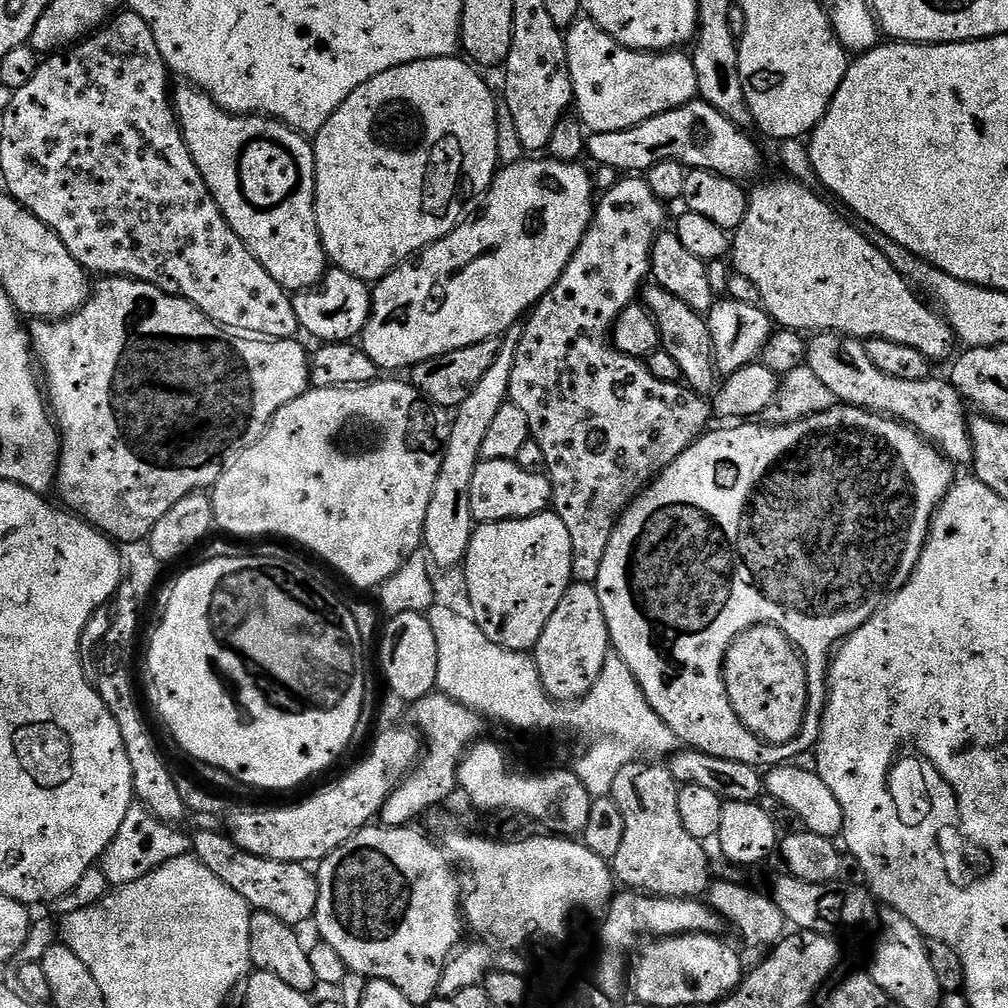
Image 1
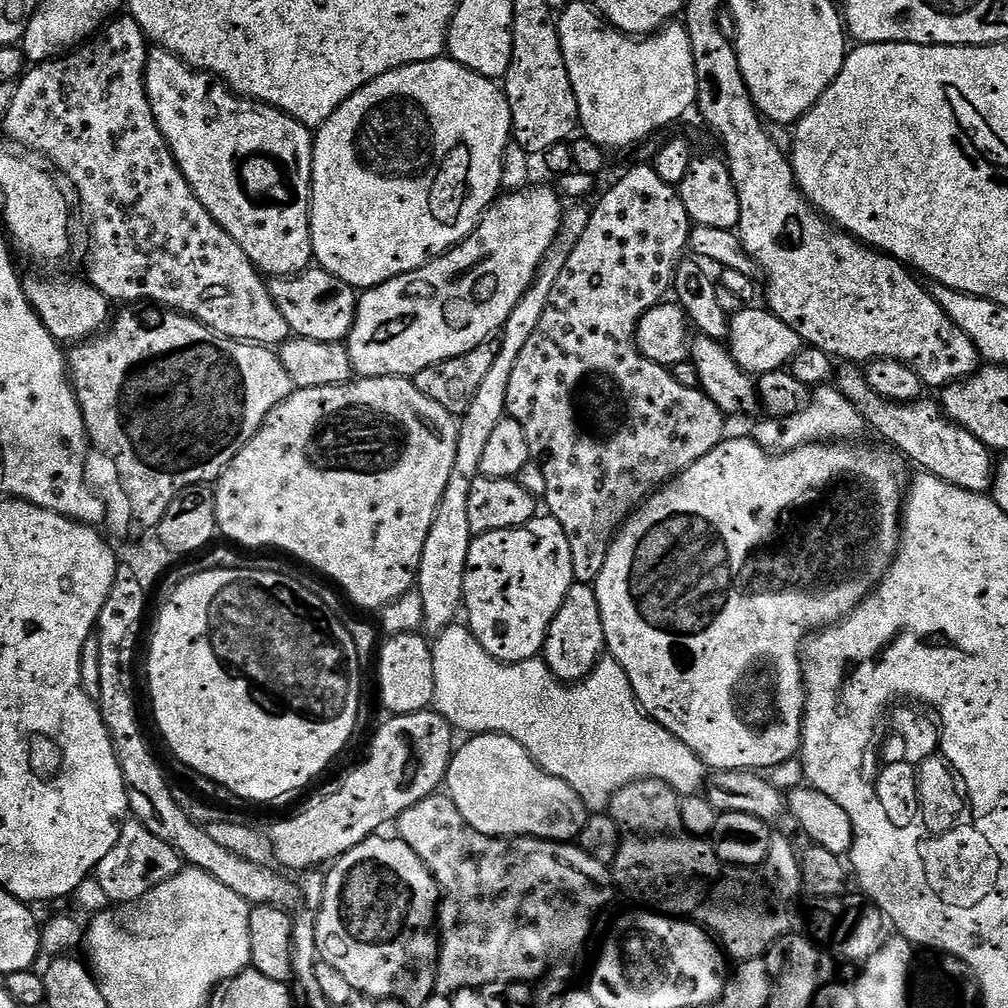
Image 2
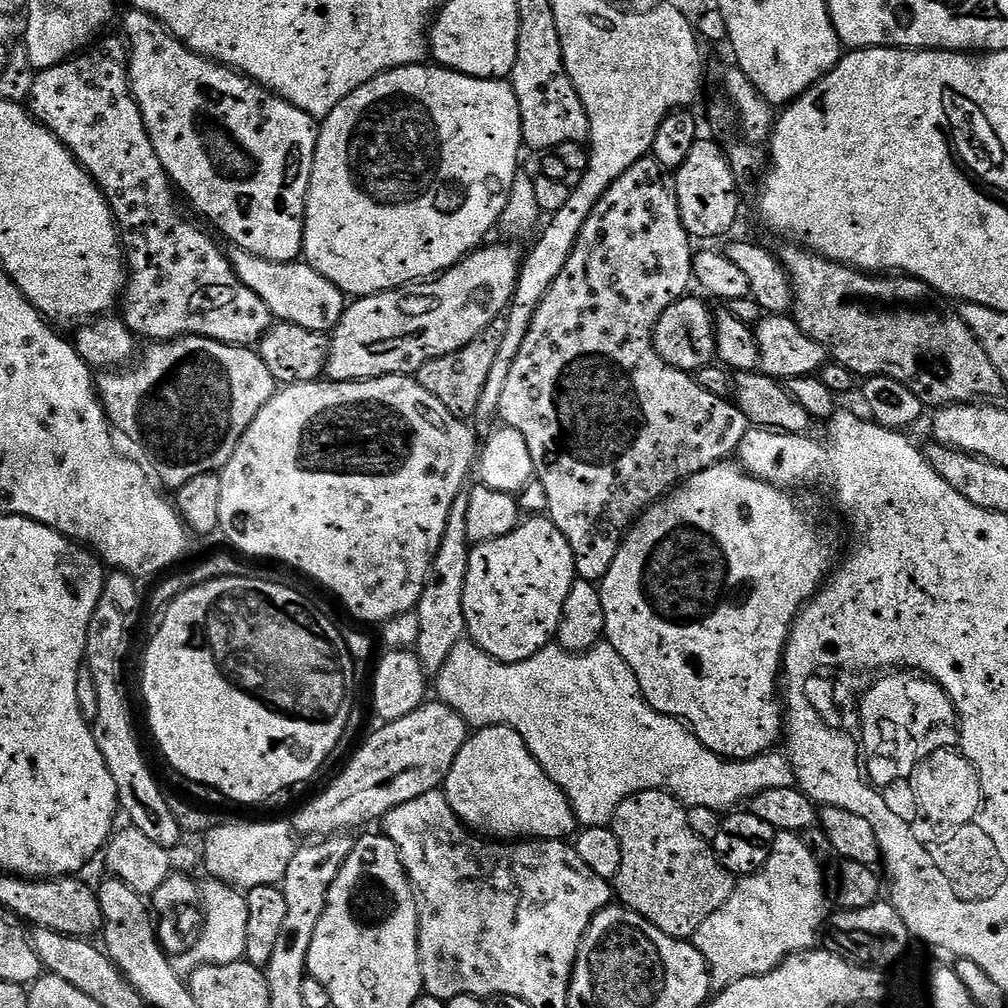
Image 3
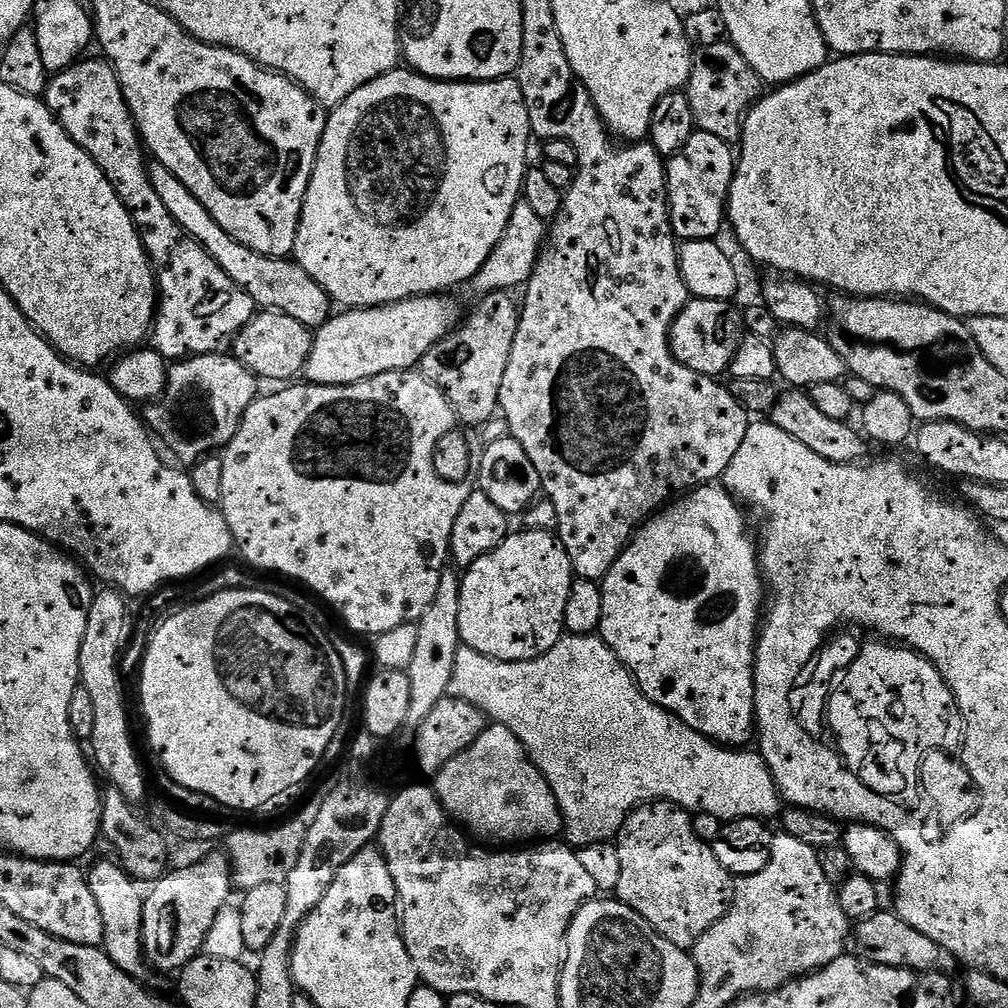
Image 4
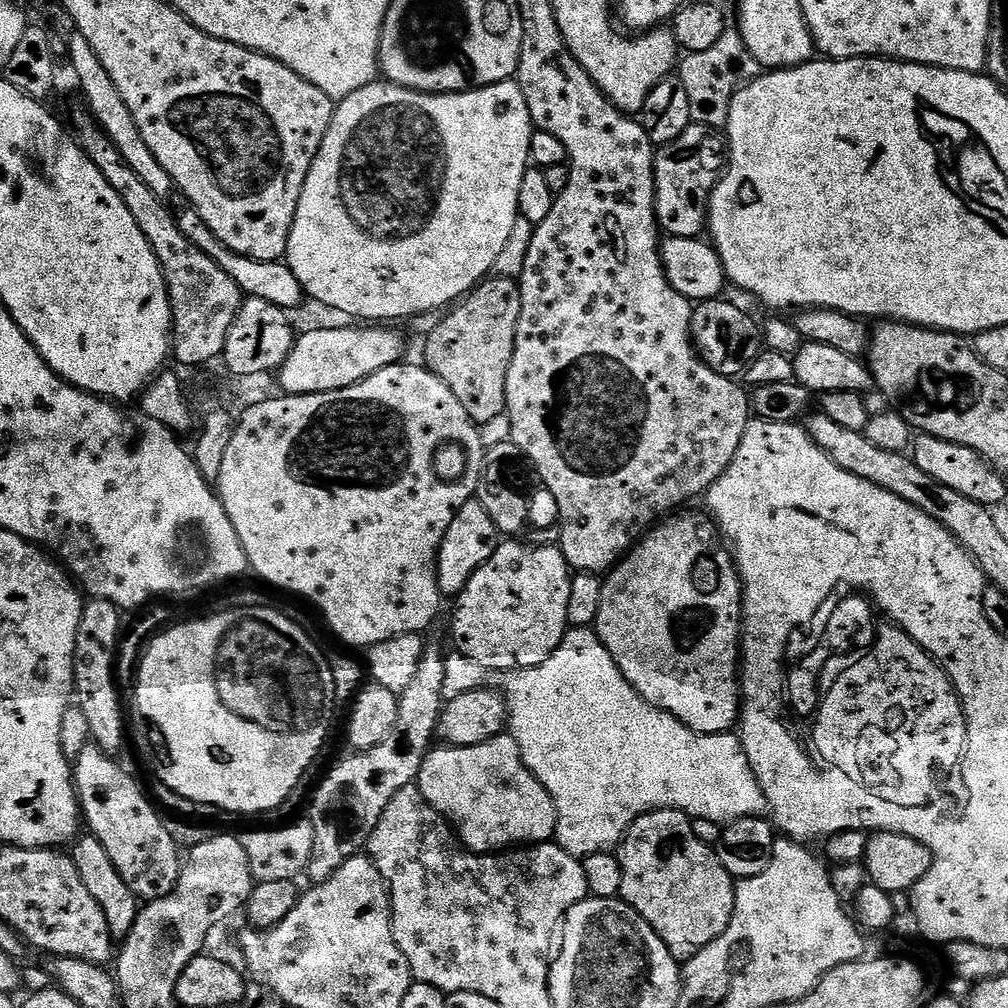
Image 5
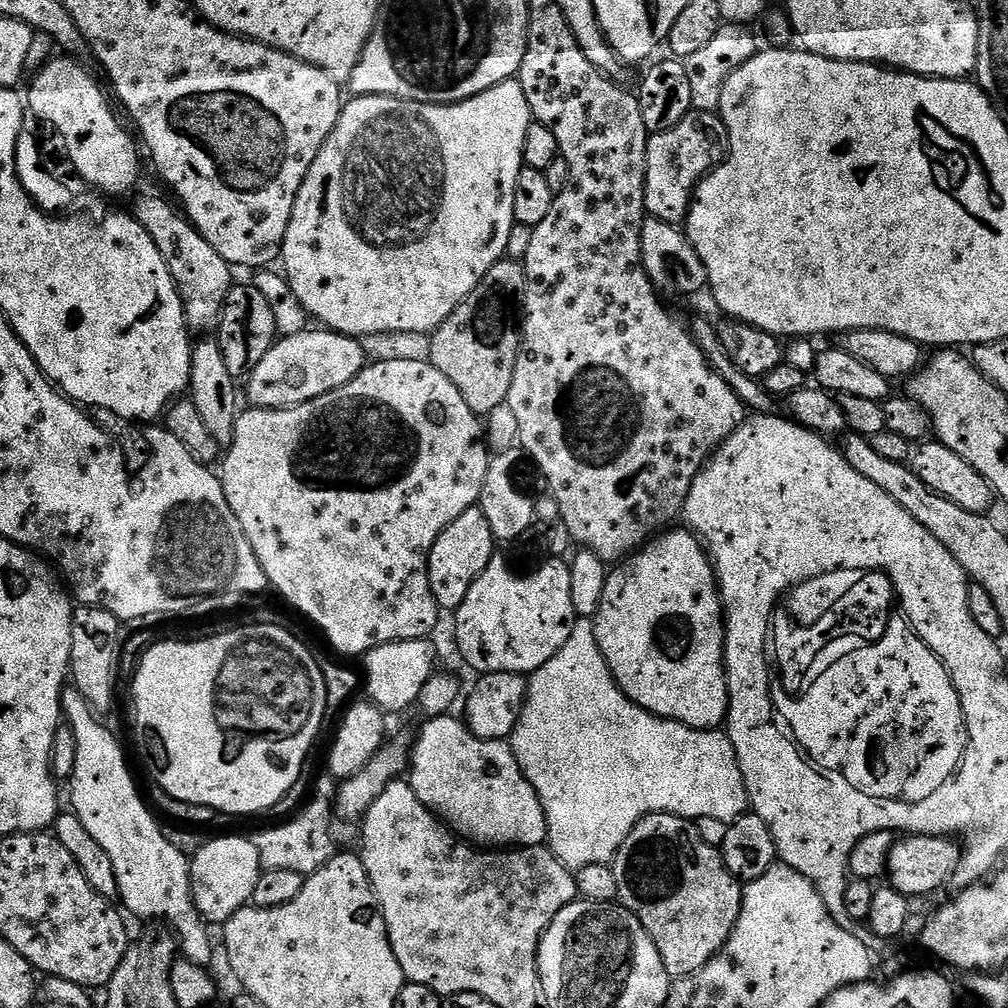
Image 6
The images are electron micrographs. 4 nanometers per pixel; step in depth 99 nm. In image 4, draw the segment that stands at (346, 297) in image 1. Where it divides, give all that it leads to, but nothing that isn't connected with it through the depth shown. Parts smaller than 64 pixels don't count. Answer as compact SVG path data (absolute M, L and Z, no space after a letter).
M153 159L149 163L148 173L150 186L154 186L158 198L162 198L166 210L170 210L174 222L178 222L184 233L198 242L198 246L202 246L202 250L206 250L206 254L210 254L210 258L222 266L222 270L226 270L230 282L250 294L257 309L290 314L290 318L298 318L302 326L313 330L321 328L333 315L334 305L326 290L322 290L322 286L318 286L318 282L314 282L314 278L310 278L310 274L306 274L306 270L302 270L295 259L263 256L250 250L250 246L242 246L242 242L230 238L230 234L226 234L226 230L214 222L210 210L206 210L206 206L202 206L202 202L198 202L198 198L194 198L194 194L190 194L190 190L186 190L186 186L182 186L177 176L170 174L162 162Z

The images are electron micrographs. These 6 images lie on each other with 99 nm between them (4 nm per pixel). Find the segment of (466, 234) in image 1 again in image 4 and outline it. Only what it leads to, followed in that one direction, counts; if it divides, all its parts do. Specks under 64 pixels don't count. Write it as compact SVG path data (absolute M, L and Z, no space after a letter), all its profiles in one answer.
M437 294L435 296L415 296L409 300L402 302L394 302L386 306L378 306L377 308L353 308L351 310L341 311L339 314L333 315L322 325L321 328L315 329L312 337L312 349L310 350L310 358L308 364L305 366L303 375L306 377L307 383L310 384L357 384L363 380L374 378L378 374L386 374L387 372L402 372L405 370L412 370L419 365L420 359L423 358L427 352L437 344L442 338L446 338L448 333L461 323L462 311L460 312L460 304L455 300L455 295L452 294Z

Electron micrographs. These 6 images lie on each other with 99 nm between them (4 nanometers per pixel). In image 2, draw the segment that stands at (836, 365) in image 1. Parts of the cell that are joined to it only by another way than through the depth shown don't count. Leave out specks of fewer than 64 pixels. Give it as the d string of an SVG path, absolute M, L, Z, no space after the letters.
M859 367L841 368L844 369L841 372L839 369L838 372L840 391L856 407L865 425L869 429L873 428L881 436L879 439L899 452L905 461L913 465L916 463L927 475L936 476L962 490L987 493L991 489L994 475L993 453L981 440L974 438L970 430L948 419L935 399L921 398L911 402L887 400L868 385L868 377Z

